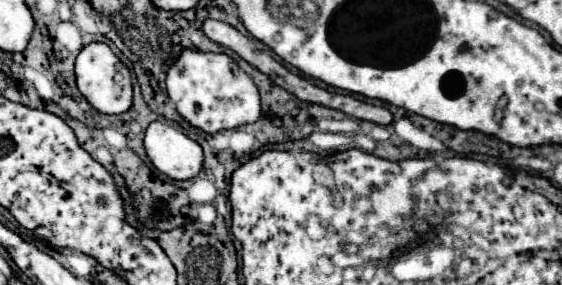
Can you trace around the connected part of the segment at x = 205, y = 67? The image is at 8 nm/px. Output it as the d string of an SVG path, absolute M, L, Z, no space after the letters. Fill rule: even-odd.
M183 49L177 61L167 71L167 95L175 103L179 115L191 123L193 127L213 135L221 129L235 129L245 123L255 123L261 117L261 103L259 103L259 91L253 79L225 53L211 53L211 51L197 51L197 49Z

